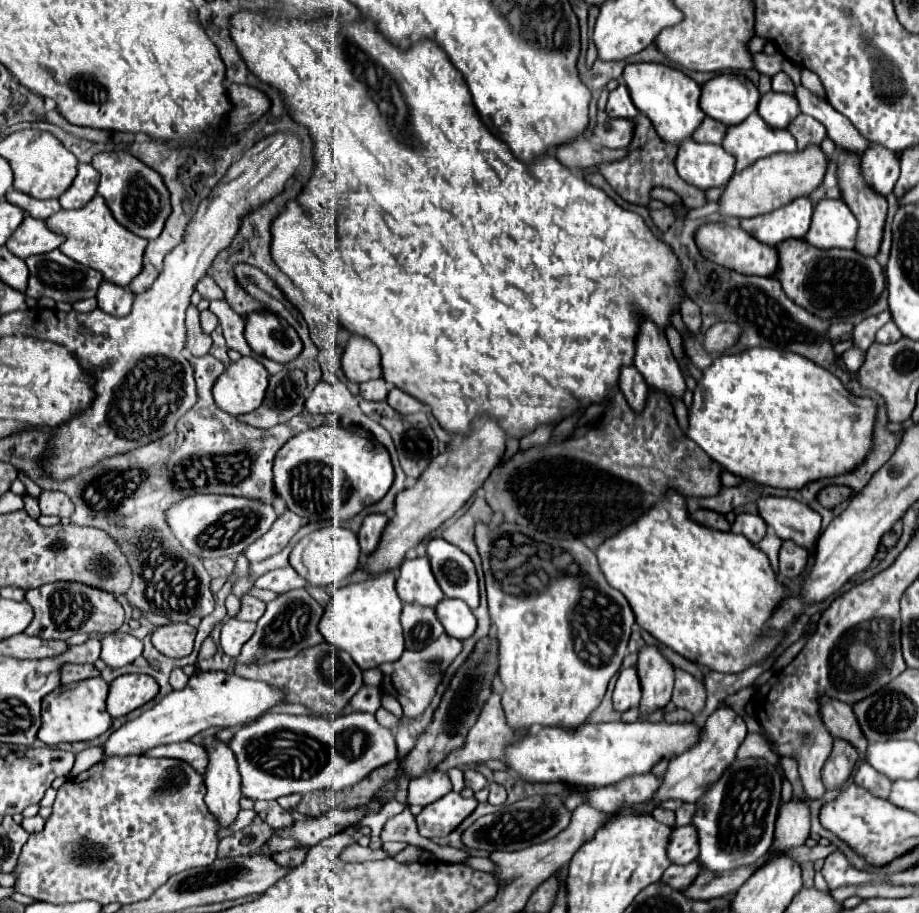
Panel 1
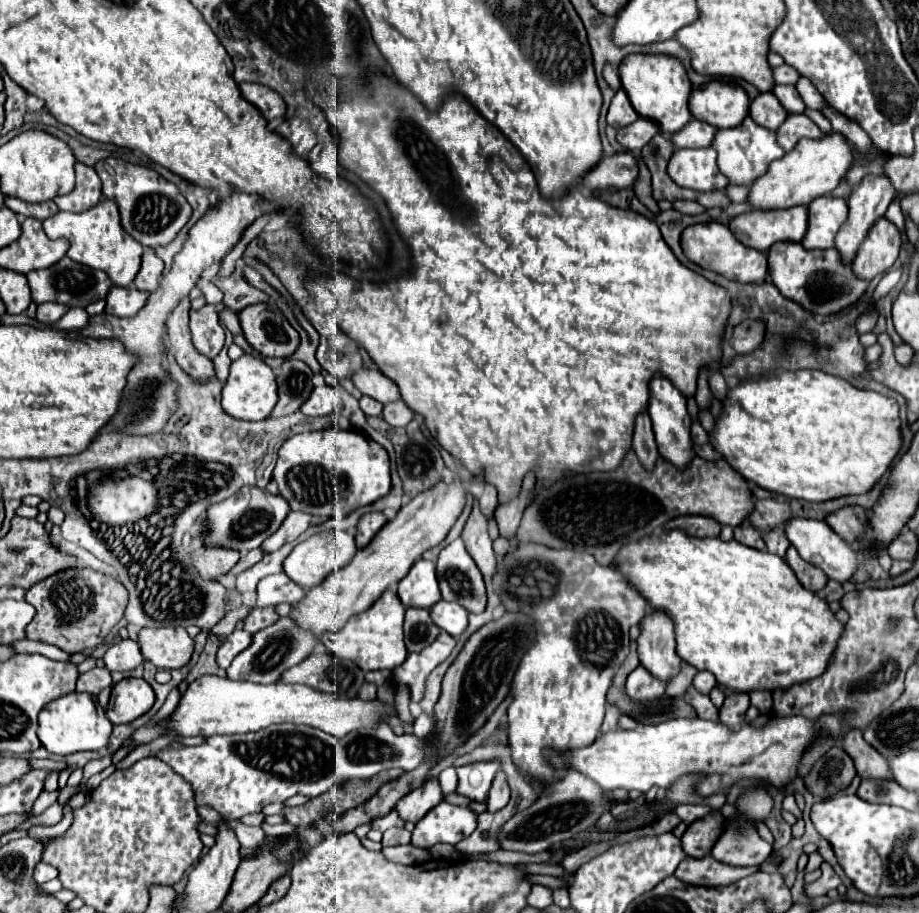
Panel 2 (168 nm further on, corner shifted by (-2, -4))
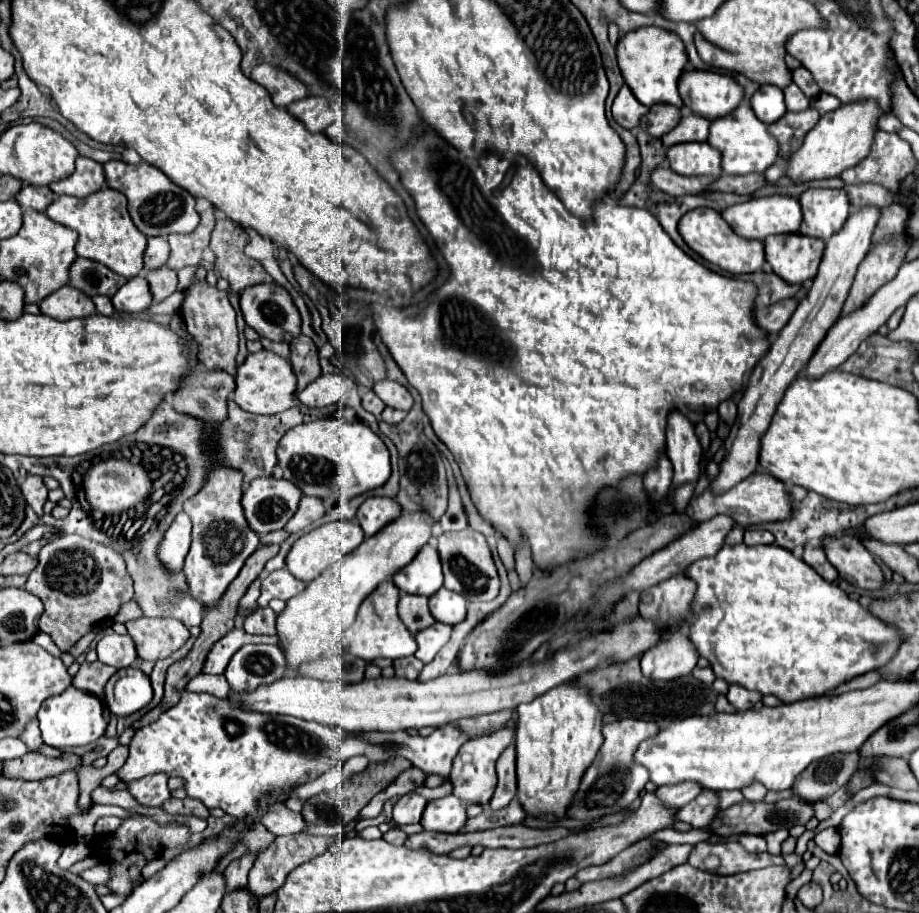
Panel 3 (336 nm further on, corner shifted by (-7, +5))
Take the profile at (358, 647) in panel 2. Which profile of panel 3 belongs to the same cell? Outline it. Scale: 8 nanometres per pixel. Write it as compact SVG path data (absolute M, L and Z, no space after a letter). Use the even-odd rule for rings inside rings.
M392 581L380 583L380 587L376 587L372 591L372 595L368 595L364 599L364 603L358 609L356 615L356 623L354 627L348 631L346 635L346 645L344 649L350 655L356 655L360 659L364 659L366 663L378 659L378 657L386 657L386 659L398 659L398 657L406 657L406 655L414 655L416 651L416 641L414 635L404 627L402 619L398 617L398 597L400 591Z

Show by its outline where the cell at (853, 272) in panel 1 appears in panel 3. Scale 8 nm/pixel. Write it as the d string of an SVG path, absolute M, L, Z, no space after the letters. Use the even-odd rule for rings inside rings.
M772 235L764 241L766 261L786 283L804 283L816 277L824 251L822 239L792 235Z

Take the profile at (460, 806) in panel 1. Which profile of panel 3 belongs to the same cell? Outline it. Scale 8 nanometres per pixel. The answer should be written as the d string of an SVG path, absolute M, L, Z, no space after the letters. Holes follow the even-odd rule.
M446 795L442 799L428 801L428 807L422 815L422 827L426 831L438 833L458 833L466 823L466 809L462 801L454 795Z

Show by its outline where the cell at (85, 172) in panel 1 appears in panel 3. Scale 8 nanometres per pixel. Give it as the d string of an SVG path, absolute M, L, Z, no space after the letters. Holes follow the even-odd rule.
M88 157L76 159L76 171L64 181L56 181L50 189L56 195L72 195L72 197L88 197L102 189L104 185L104 169L100 163Z

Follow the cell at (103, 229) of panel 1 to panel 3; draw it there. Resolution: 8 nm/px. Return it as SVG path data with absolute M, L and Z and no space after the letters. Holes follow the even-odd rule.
M104 187L102 191L96 191L90 197L76 199L76 197L56 197L52 205L46 209L46 215L62 223L74 231L78 231L78 243L76 243L76 253L84 259L92 259L96 263L104 263L108 269L116 271L118 275L124 275L126 279L136 277L144 263L142 263L142 253L146 249L146 237L136 229L132 223L128 209L126 209L126 199L120 191L114 191L110 187Z

